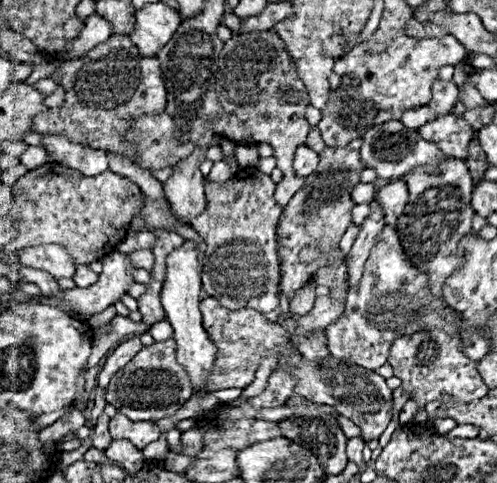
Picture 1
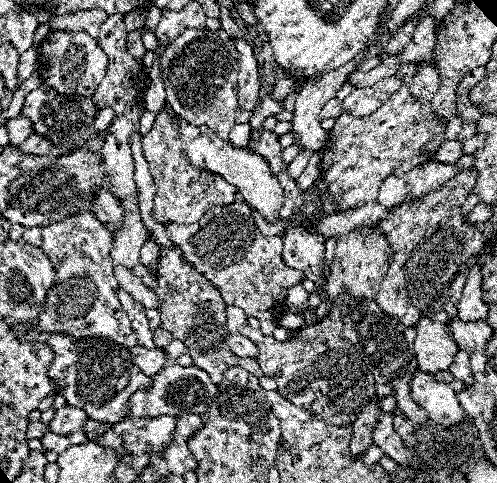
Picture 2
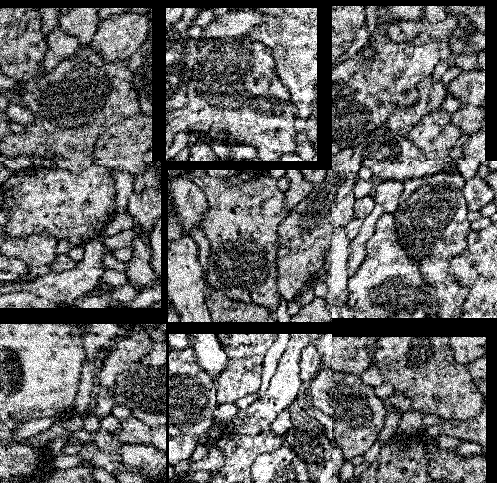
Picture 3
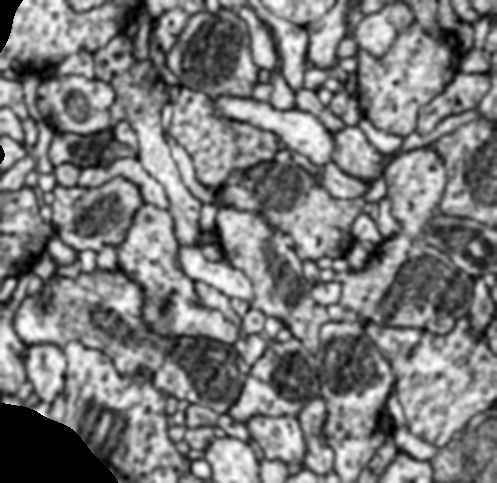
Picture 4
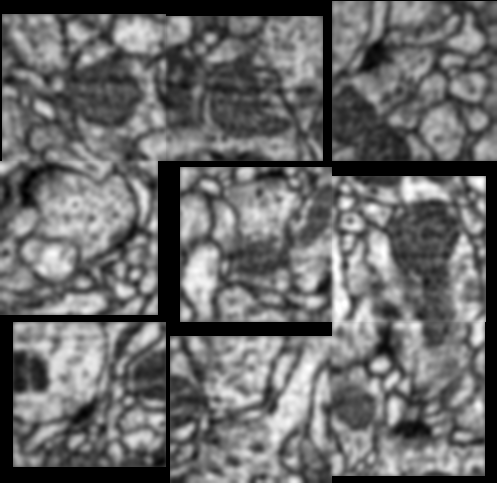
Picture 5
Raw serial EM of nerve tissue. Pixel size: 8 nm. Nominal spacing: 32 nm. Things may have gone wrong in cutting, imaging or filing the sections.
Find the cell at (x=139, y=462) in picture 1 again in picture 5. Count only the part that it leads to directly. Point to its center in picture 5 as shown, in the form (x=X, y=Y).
(x=144, y=440)

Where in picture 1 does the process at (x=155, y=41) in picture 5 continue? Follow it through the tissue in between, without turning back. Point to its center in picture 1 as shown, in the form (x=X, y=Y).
(x=156, y=24)

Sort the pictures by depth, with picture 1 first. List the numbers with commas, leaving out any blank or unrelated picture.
1, 2, 3, 4, 5

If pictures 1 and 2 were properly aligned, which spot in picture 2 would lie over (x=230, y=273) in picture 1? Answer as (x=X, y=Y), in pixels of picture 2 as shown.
(x=229, y=233)

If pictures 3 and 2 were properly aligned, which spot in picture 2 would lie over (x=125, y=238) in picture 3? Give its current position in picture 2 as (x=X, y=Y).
(x=298, y=164)

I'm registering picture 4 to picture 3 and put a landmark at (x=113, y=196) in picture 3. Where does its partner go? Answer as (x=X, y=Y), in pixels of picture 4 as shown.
(x=377, y=126)

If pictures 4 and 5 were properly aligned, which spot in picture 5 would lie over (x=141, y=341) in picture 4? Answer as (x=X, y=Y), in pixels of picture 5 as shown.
(x=441, y=312)

